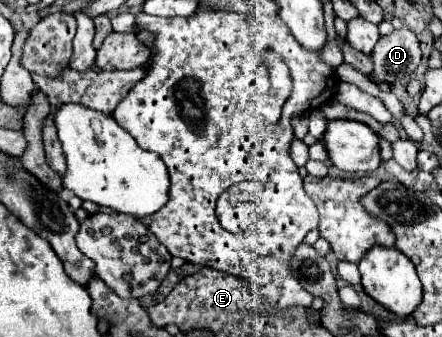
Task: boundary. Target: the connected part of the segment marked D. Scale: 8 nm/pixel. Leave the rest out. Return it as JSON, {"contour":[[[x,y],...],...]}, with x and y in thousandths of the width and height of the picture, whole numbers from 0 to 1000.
{"contour":[[[919,80],[896,86],[882,104],[860,110],[860,122],[851,128],[842,163],[846,181],[842,234],[860,234],[878,246],[914,240],[937,217],[950,175],[955,175],[955,151],[946,110]]]}

